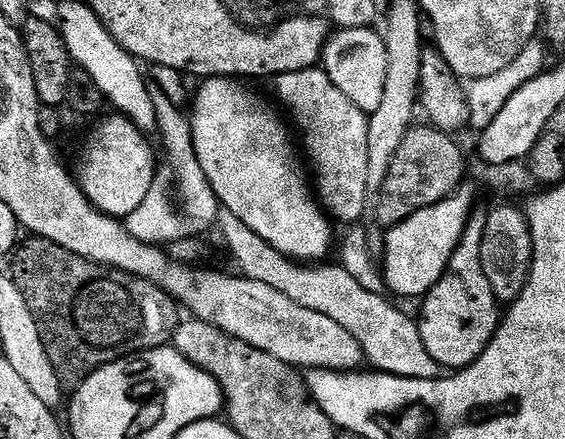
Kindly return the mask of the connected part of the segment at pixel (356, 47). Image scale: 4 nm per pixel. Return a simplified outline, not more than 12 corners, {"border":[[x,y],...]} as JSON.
{"border":[[376,28],[337,29],[326,75],[366,115],[383,100],[387,47]]}

